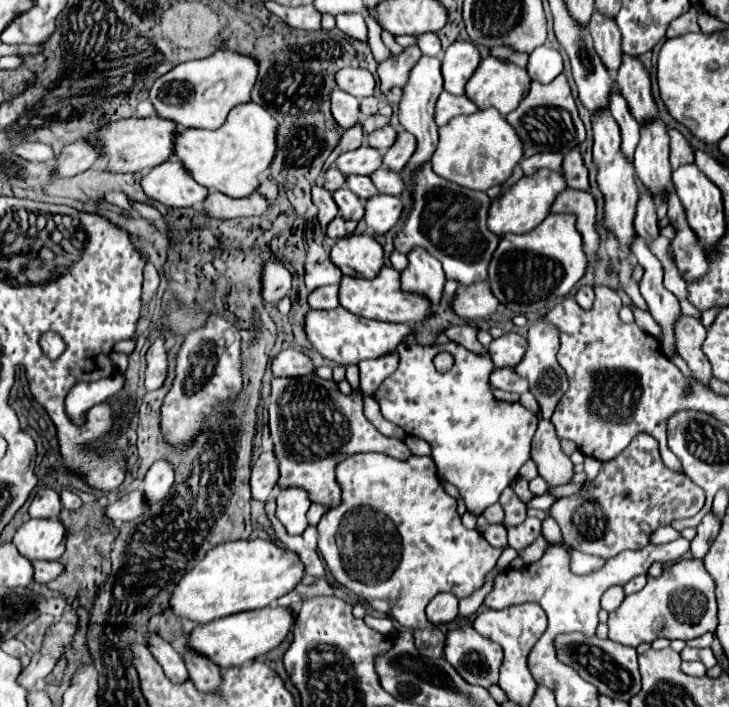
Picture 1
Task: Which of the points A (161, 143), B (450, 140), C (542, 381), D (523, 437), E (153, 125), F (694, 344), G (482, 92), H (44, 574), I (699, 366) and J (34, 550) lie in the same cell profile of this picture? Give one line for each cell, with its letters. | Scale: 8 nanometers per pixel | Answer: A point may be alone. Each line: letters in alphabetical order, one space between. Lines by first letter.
A E
B
C
D
F I
G
H
J

